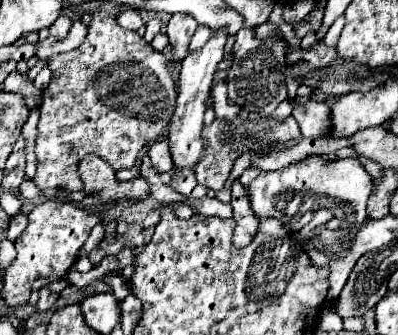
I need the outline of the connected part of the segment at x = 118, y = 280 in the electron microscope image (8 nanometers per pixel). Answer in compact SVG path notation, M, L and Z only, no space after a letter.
M109 271L109 273L105 273L103 281L111 285L111 289L113 289L113 293L117 295L117 299L119 299L119 301L123 301L123 299L125 299L125 295L129 293L125 277L123 277L121 273L117 273L117 271Z

